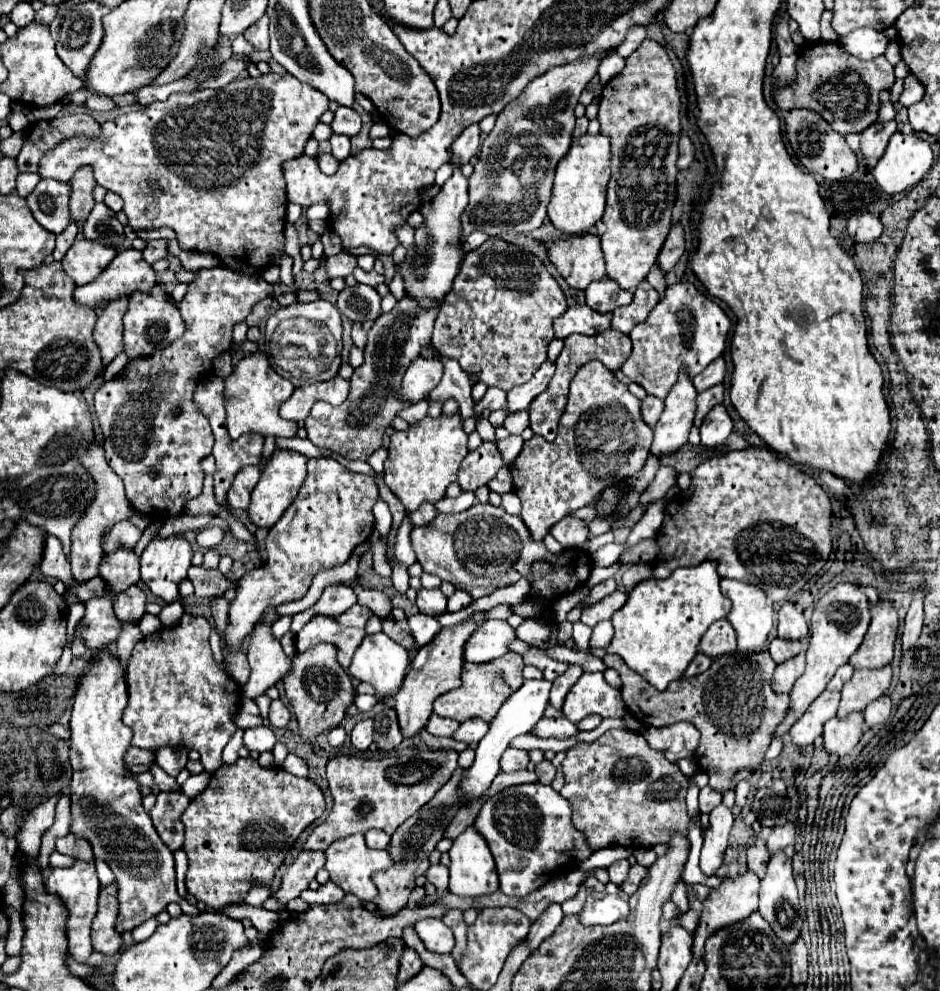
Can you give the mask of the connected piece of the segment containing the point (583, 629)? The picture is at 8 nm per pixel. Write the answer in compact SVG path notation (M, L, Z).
M575 622L573 624L573 640L575 640L577 650L581 650L581 652L589 650L589 636L591 636L591 628L589 626L585 626L583 622Z

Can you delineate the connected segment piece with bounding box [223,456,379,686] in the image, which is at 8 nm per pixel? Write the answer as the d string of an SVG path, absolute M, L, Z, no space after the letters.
M321 456L309 460L307 480L303 482L295 502L285 510L279 522L269 528L265 540L267 560L263 566L243 574L243 578L237 582L237 596L229 604L231 628L223 634L223 638L235 652L227 660L227 672L235 678L235 682L243 686L249 678L249 664L241 650L241 642L253 630L259 616L267 608L303 598L317 572L345 564L353 548L371 536L371 508L377 500L379 492L373 478L347 470L335 458Z

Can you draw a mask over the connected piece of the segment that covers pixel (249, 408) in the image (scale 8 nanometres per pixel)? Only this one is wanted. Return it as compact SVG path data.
M263 352L249 354L233 368L233 374L225 380L225 410L227 410L227 430L233 440L237 440L241 434L261 434L267 436L285 436L293 438L297 434L297 424L291 420L283 420L279 416L279 406L293 394L295 386L279 376L271 366Z

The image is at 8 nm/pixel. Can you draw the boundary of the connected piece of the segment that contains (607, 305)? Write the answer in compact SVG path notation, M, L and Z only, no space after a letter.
M611 278L591 282L585 294L587 294L587 306L591 306L597 312L613 312L615 308L629 304L633 298L629 290L623 290Z

